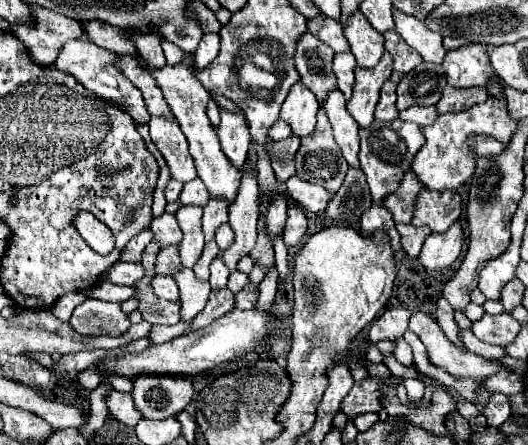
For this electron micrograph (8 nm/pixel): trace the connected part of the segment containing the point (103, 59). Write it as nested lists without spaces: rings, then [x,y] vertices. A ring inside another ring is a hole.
[[[70,41],[66,43],[60,53],[58,53],[58,59],[54,63],[54,67],[60,71],[60,73],[66,73],[66,75],[72,75],[76,81],[80,81],[88,91],[96,93],[98,97],[102,99],[108,99],[108,101],[118,101],[122,105],[126,105],[130,109],[130,115],[136,123],[148,123],[150,115],[146,111],[146,105],[144,105],[144,99],[142,99],[142,93],[114,67],[116,63],[116,55],[108,53],[106,49],[94,45],[94,43],[84,43],[84,41]]]

